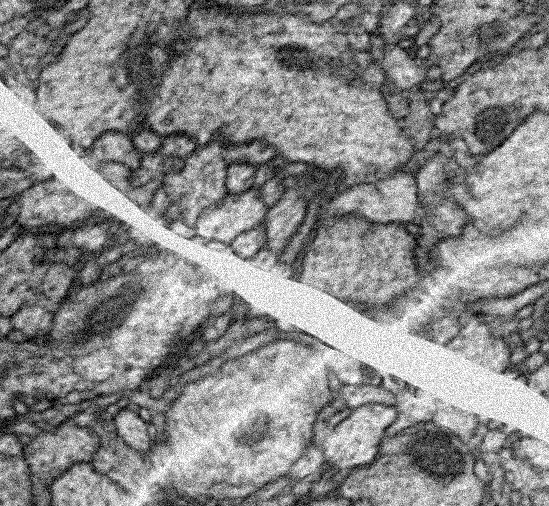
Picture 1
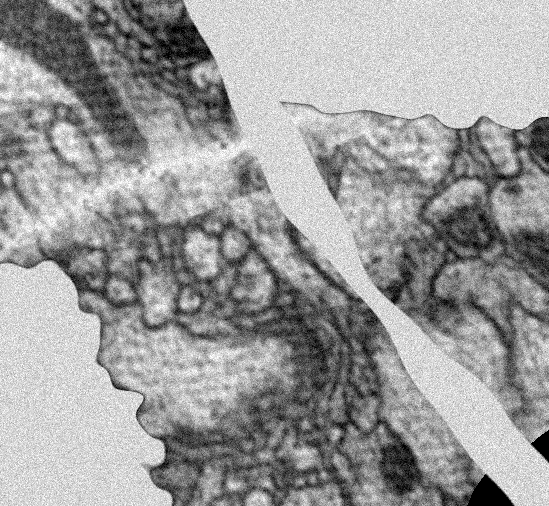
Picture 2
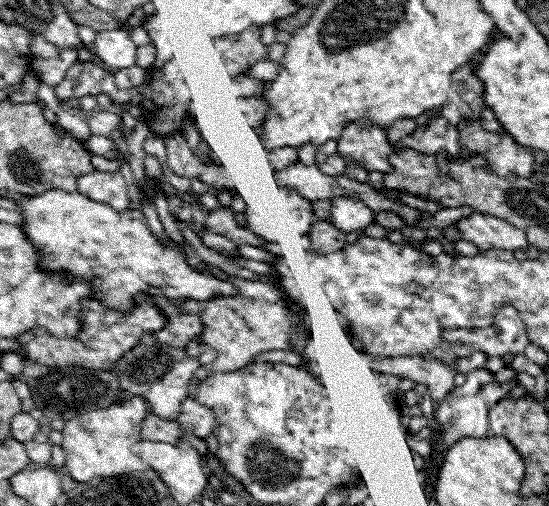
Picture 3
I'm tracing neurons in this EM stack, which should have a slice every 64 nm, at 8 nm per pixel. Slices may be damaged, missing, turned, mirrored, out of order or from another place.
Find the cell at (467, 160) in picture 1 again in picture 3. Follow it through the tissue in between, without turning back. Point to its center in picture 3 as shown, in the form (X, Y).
(110, 189)

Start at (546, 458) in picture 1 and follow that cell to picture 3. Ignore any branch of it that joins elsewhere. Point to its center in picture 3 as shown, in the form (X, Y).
(41, 488)

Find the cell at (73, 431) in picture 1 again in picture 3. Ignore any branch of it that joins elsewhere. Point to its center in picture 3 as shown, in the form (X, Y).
(524, 424)

